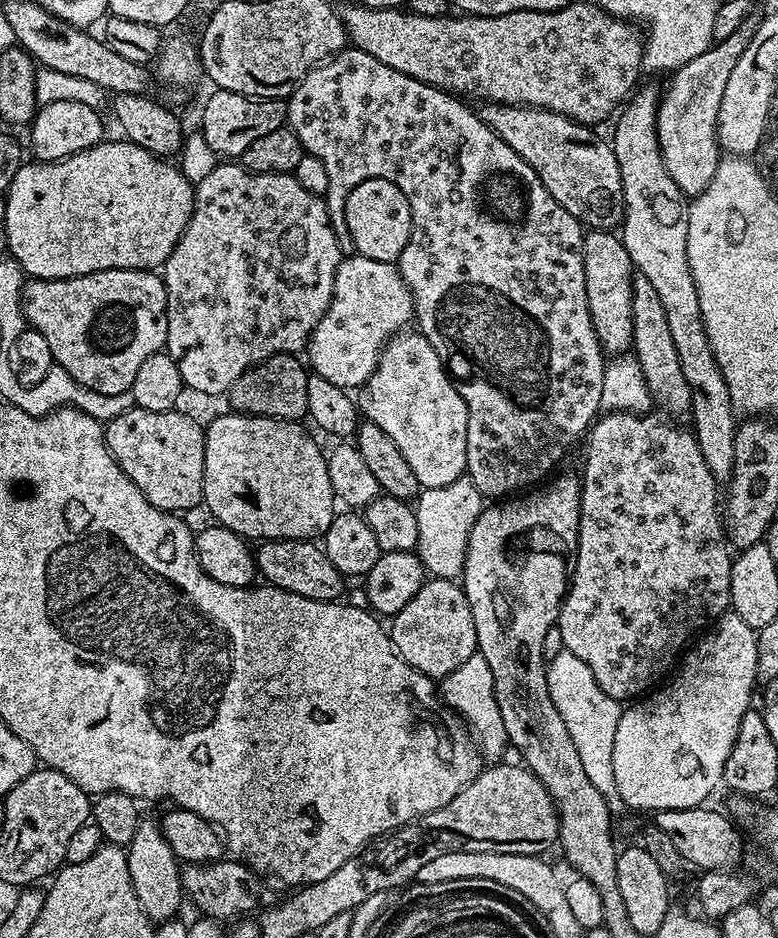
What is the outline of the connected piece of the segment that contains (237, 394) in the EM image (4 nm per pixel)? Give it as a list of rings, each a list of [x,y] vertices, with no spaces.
[[[283,352],[247,368],[226,393],[226,400],[232,403],[229,404],[231,411],[243,412],[246,416],[271,416],[273,420],[303,421],[308,414],[306,386],[310,372],[296,360],[299,359],[295,355]]]

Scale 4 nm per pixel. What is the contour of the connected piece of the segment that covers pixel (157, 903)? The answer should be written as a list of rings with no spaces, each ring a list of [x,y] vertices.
[[[141,819],[126,851],[130,866],[130,882],[134,882],[134,894],[138,894],[138,902],[148,919],[153,922],[173,919],[179,913],[176,911],[180,908],[180,900],[185,899],[184,887],[180,881],[182,864],[177,860],[174,850],[170,850],[170,842],[166,842],[159,823],[155,819]]]

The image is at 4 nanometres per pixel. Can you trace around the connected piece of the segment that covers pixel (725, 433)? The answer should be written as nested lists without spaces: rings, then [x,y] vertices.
[[[642,88],[627,101],[626,107],[619,113],[620,121],[610,135],[624,195],[622,239],[626,254],[630,254],[633,269],[653,283],[666,309],[666,323],[670,326],[670,335],[674,337],[674,346],[678,349],[682,374],[686,374],[686,382],[690,382],[692,391],[691,431],[696,434],[702,458],[706,458],[706,466],[710,466],[710,474],[714,474],[717,485],[726,486],[732,481],[734,470],[738,413],[732,407],[730,390],[726,390],[726,378],[722,376],[710,346],[702,318],[702,306],[698,306],[698,286],[694,286],[694,274],[690,274],[690,262],[686,254],[690,200],[678,182],[670,178],[658,142],[656,112],[660,109],[661,93],[652,88]]]

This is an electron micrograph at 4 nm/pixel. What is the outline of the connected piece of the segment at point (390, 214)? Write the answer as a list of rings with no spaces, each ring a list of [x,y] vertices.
[[[370,178],[360,182],[347,195],[346,224],[349,227],[355,253],[378,262],[399,261],[413,230],[413,211],[409,199],[389,179]]]

